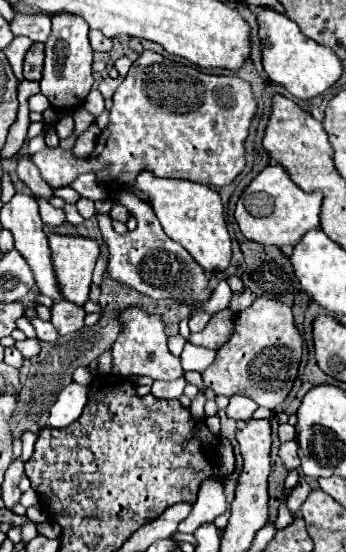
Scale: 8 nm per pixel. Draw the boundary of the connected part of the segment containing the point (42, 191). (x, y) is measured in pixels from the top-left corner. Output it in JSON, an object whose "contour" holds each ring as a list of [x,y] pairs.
{"contour":[[[20,155],[18,157],[18,167],[16,167],[18,177],[32,189],[34,197],[44,197],[50,199],[52,197],[52,189],[48,187],[48,183],[44,183],[40,169],[32,163],[30,155]]]}

